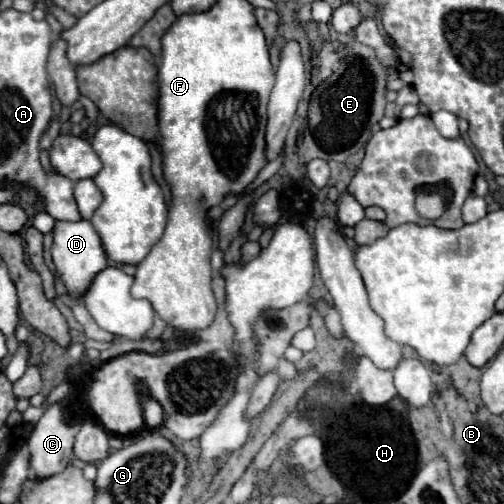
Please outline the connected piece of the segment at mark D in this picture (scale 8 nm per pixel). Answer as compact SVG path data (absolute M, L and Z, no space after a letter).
M57 220L55 228L53 228L51 254L53 254L53 262L57 266L57 274L63 278L63 282L73 298L83 294L89 288L93 276L107 266L101 238L97 236L97 230L91 226L89 220L77 220L77 222Z

